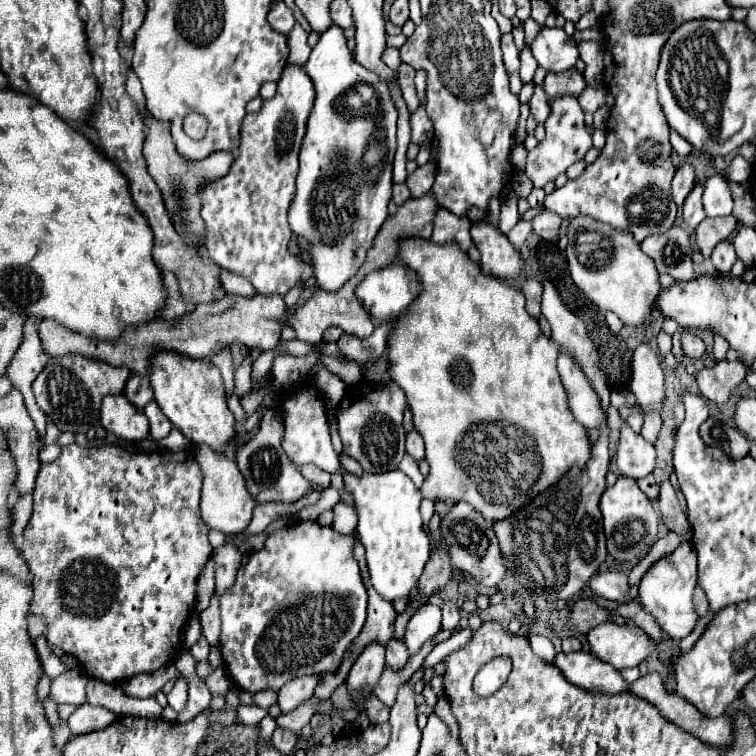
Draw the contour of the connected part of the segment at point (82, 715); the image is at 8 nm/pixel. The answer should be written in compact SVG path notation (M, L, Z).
M83 703L75 709L75 713L69 717L67 723L69 723L73 735L81 735L81 733L105 729L115 719L117 719L117 715L111 713L109 709L97 707L97 705L91 705L91 703Z

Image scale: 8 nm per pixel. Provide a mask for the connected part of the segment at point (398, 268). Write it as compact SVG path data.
M401 263L387 265L379 273L367 275L355 289L355 295L371 317L389 321L403 313L419 295L419 279Z

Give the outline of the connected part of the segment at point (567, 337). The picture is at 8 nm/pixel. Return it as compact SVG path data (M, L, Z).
M545 281L545 287L543 287L543 305L541 305L541 309L543 309L543 315L547 317L547 321L549 321L549 325L551 325L551 339L559 345L559 349L561 349L563 353L567 353L569 357L573 357L573 359L581 365L581 369L583 369L585 375L589 377L595 393L599 395L601 407L603 407L605 417L607 417L607 407L609 407L611 389L609 389L609 385L605 383L605 377L601 375L601 371L599 371L599 367L597 367L597 363L599 363L599 353L597 353L597 347L595 347L595 343L591 341L591 337L589 337L589 333L587 333L587 329L585 329L585 323L583 323L573 311L569 311L569 309L563 305L563 301L559 299L557 289L555 289L549 281Z

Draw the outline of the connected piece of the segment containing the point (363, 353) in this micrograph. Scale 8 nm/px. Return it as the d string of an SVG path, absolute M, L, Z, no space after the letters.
M383 323L371 333L371 337L365 337L365 339L343 333L341 339L337 341L337 345L339 345L339 351L347 359L353 359L353 361L359 361L359 363L377 361L383 355L383 351L387 349L389 331L391 331L391 323Z

